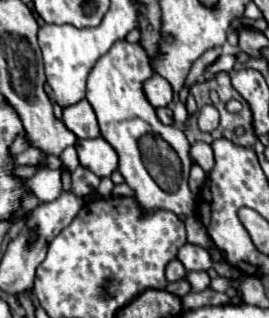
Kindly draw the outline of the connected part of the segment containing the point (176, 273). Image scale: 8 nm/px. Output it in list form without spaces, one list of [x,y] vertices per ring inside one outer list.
[[[172,260],[166,266],[166,278],[168,278],[168,282],[176,282],[176,280],[186,278],[186,270],[184,270],[184,266],[182,266],[180,260]]]

